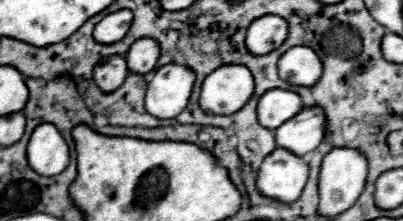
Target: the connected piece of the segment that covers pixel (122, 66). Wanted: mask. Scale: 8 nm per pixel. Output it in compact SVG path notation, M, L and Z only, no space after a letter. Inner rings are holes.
M122 55L106 57L94 69L94 81L106 93L118 89L124 83L126 75L128 75L128 67L126 67L126 59Z

